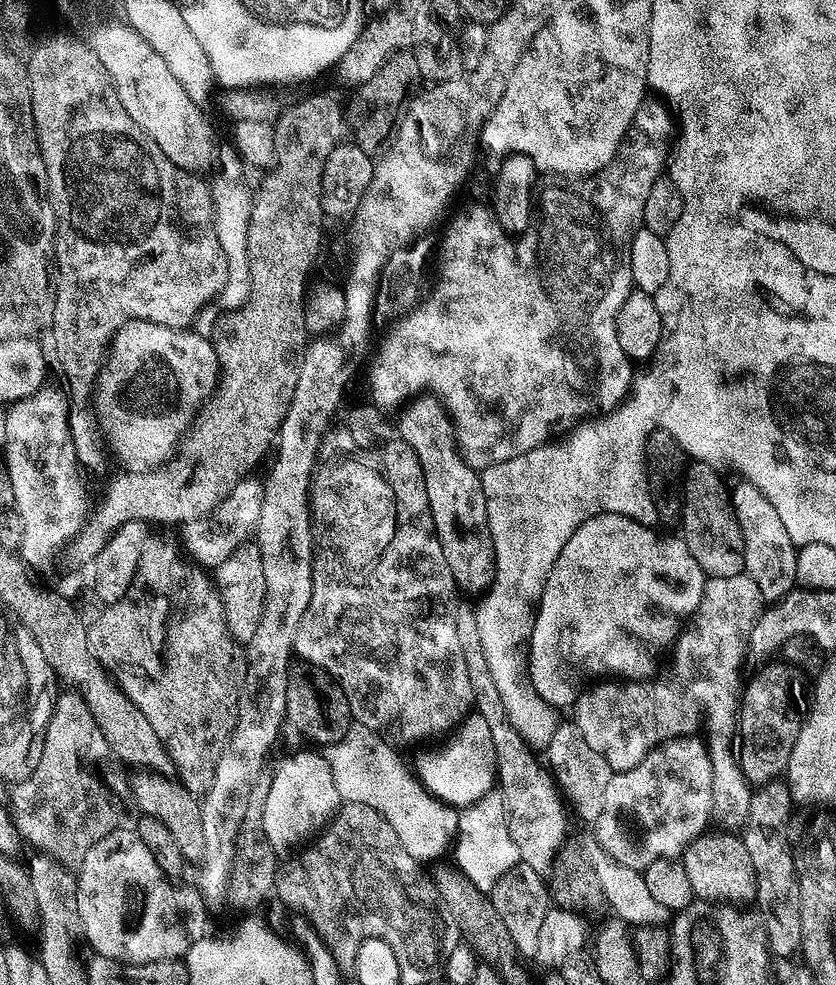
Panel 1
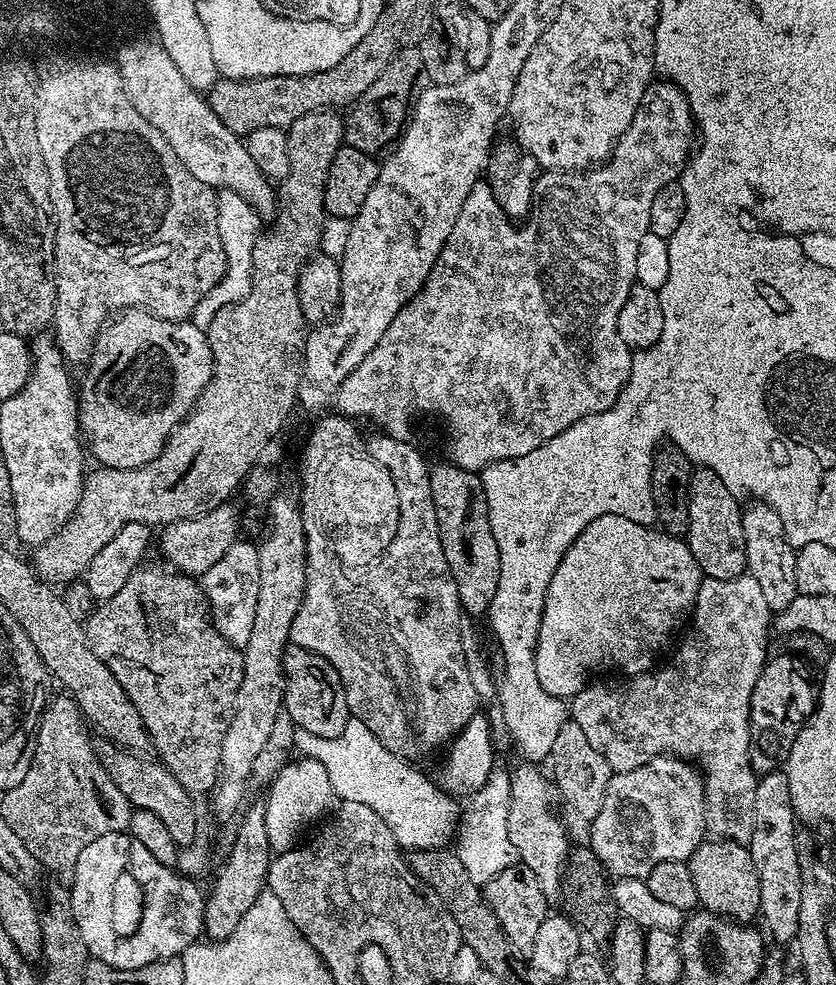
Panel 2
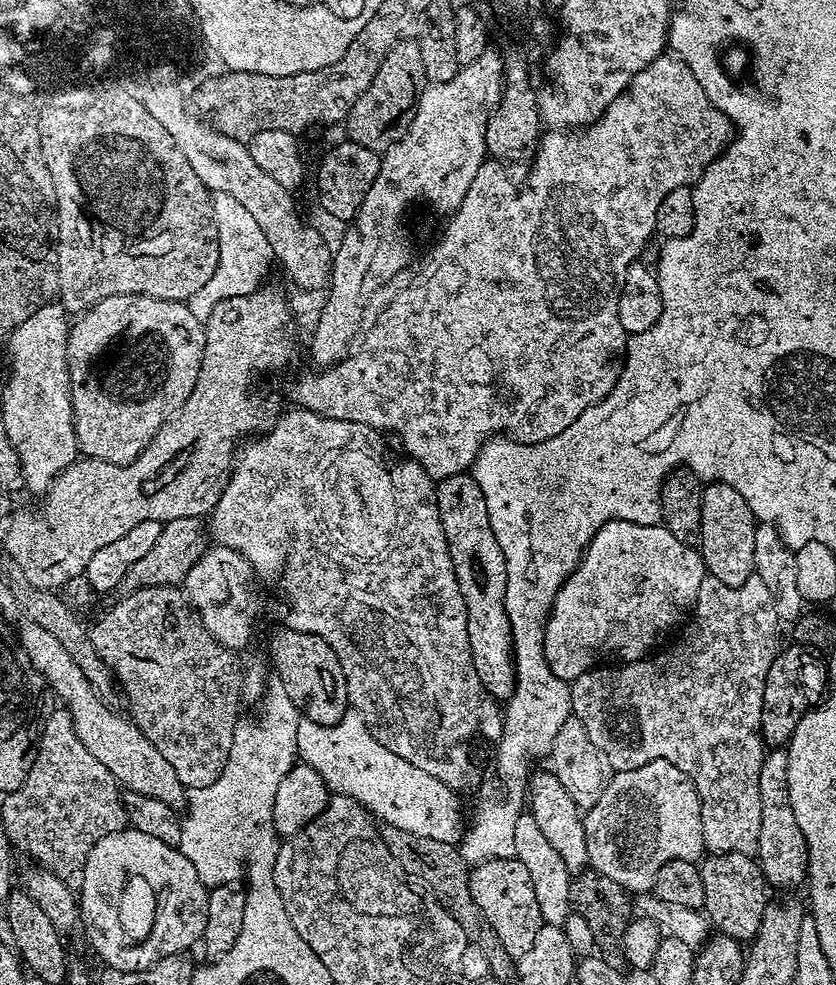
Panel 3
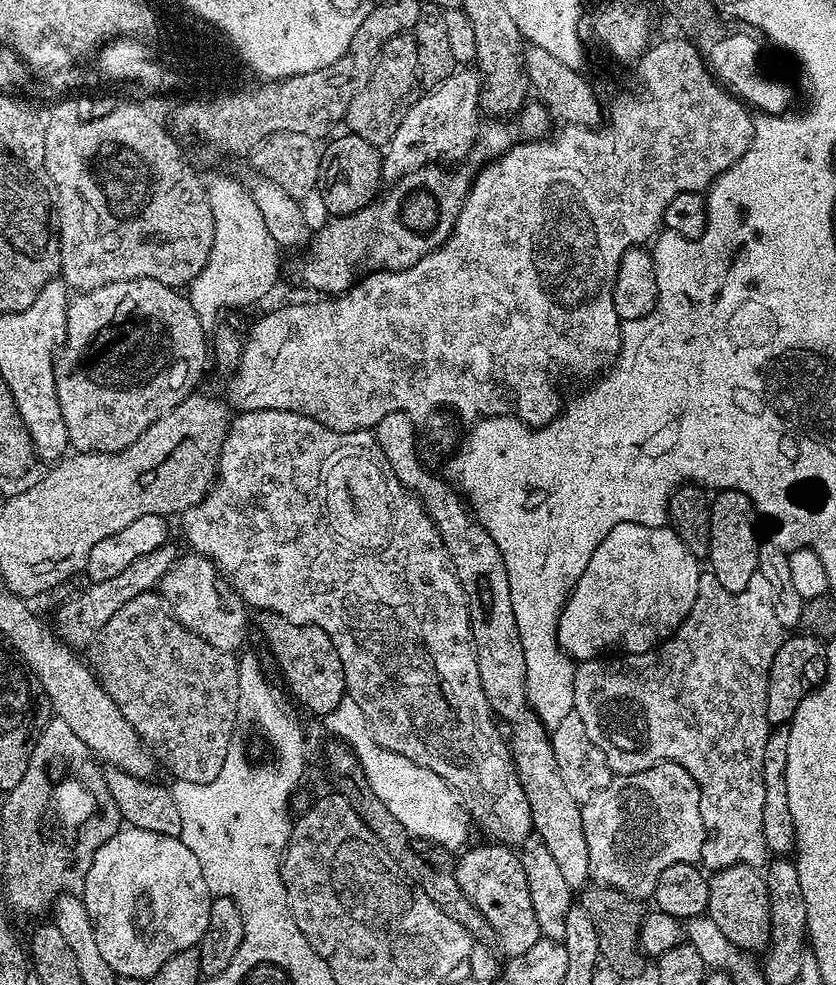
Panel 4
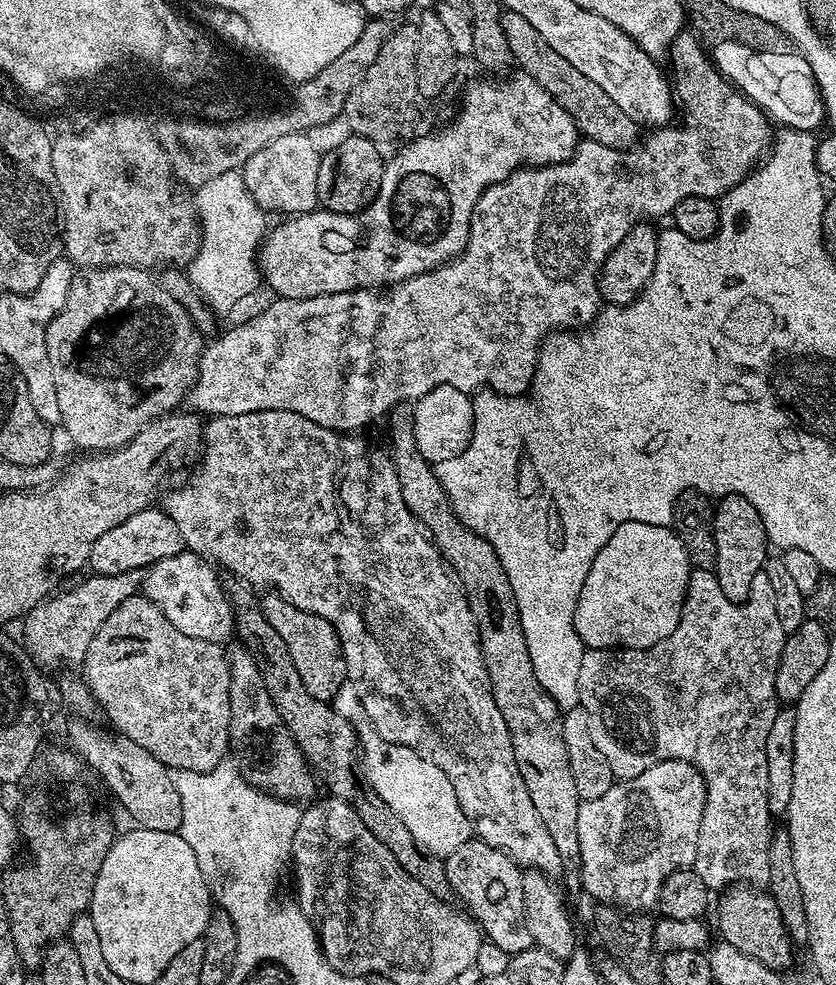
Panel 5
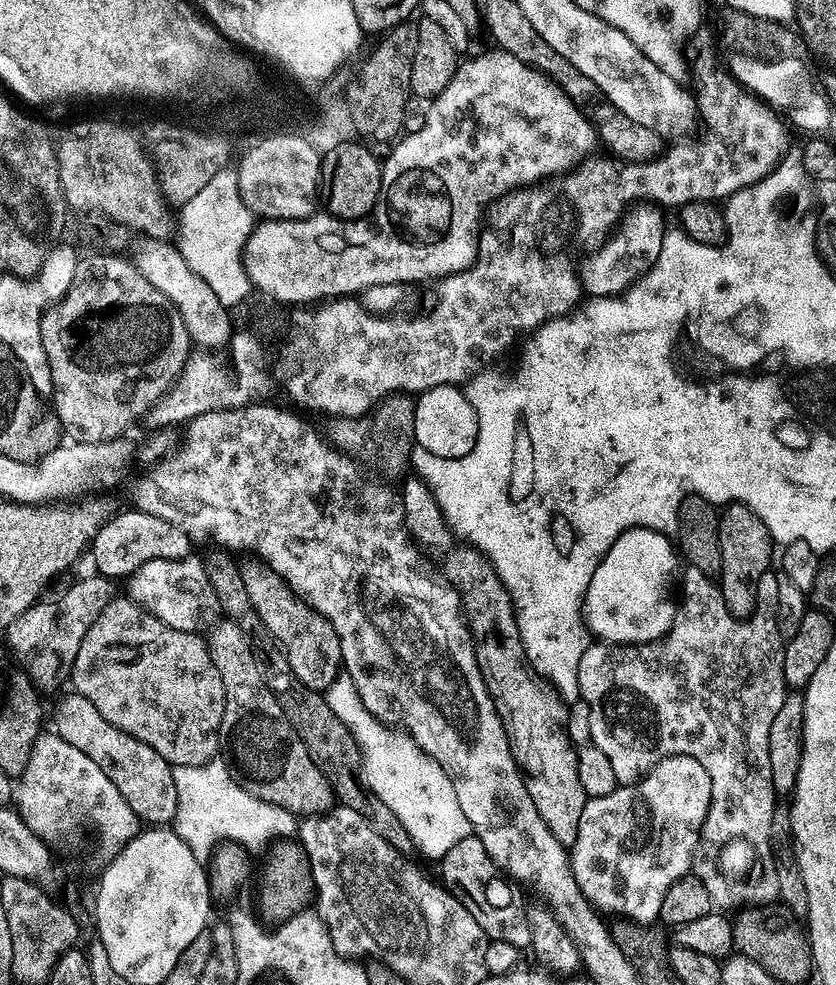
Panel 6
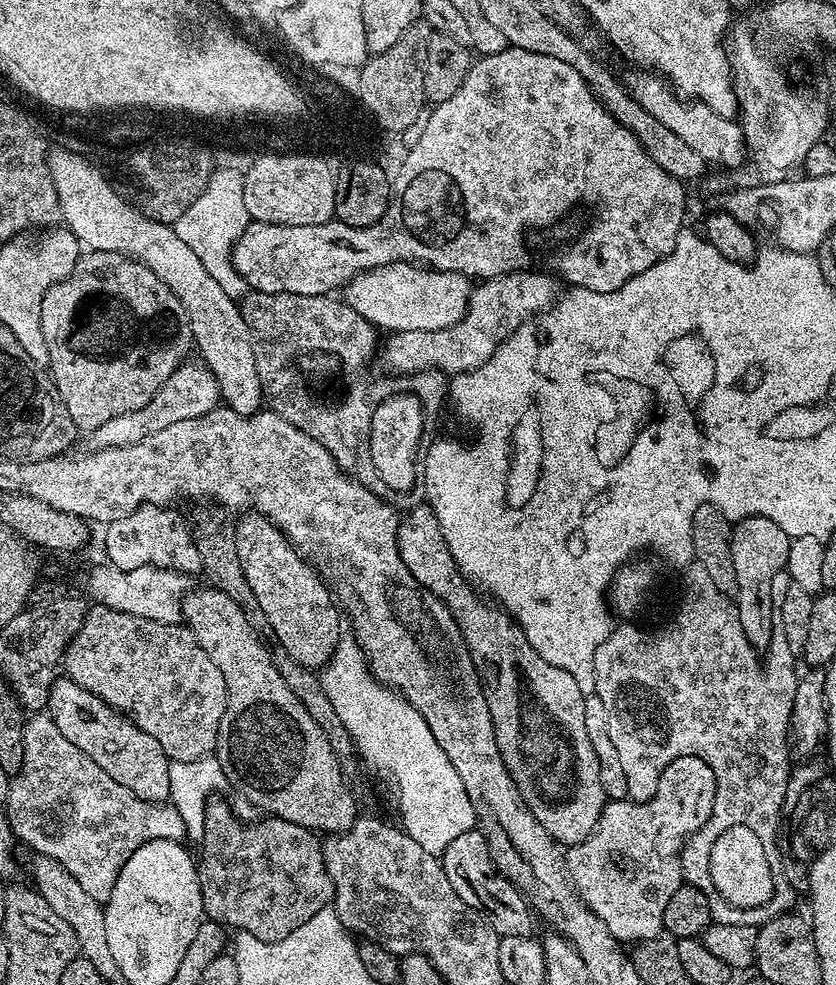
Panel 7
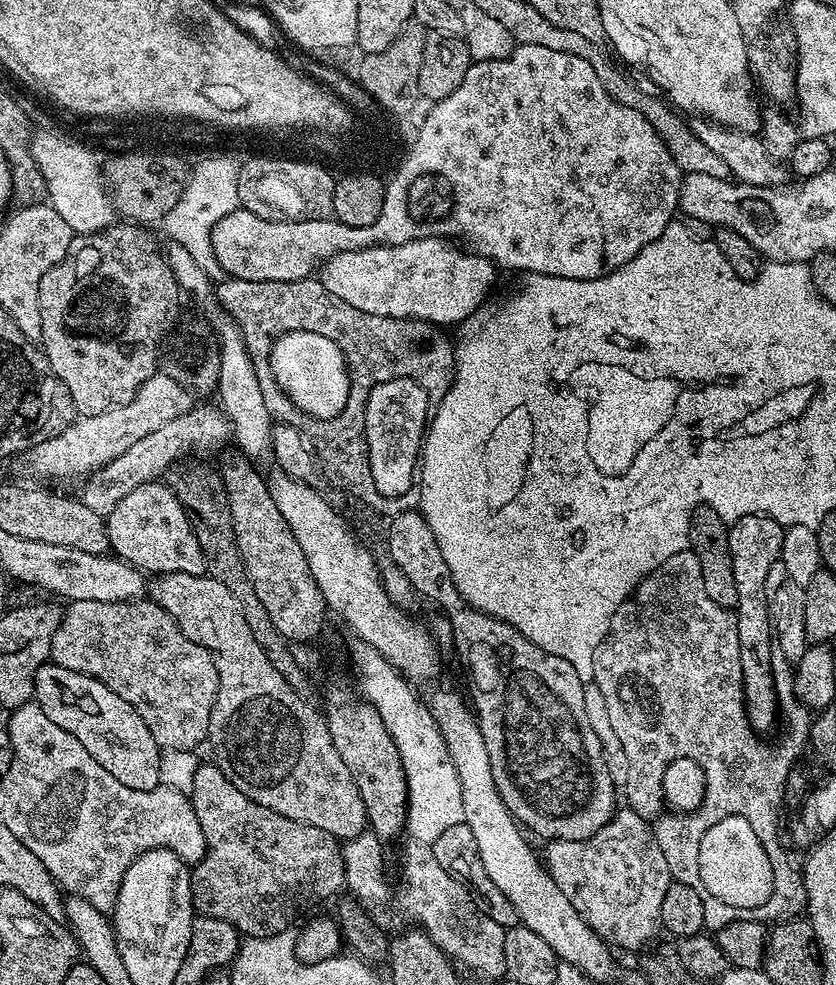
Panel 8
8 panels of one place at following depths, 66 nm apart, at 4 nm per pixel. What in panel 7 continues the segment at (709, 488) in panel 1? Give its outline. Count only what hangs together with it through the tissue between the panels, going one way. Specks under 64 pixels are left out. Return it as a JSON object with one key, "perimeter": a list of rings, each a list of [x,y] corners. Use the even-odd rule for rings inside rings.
{"perimeter":[[[748,516],[745,518],[745,520],[737,520],[735,523],[732,524],[732,537],[730,538],[730,558],[734,562],[734,578],[736,579],[736,590],[734,593],[734,600],[735,600],[735,606],[738,610],[738,618],[742,622],[742,630],[746,634],[746,638],[749,642],[751,642],[753,648],[757,650],[763,650],[764,647],[768,644],[768,639],[772,636],[772,622],[774,626],[774,620],[768,615],[771,614],[771,612],[774,612],[774,600],[772,604],[772,588],[768,583],[771,582],[772,579],[775,578],[776,575],[783,573],[785,571],[787,562],[788,562],[788,551],[790,550],[790,538],[787,536],[787,534],[782,530],[782,526],[778,526],[778,522],[770,522],[770,518],[762,518],[761,516]]]}

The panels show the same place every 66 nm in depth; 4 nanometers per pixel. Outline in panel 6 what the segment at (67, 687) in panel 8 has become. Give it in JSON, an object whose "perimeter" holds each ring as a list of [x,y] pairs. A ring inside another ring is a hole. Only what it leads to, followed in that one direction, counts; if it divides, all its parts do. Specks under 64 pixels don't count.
{"perimeter":[[[69,694],[56,708],[57,732],[70,746],[78,746],[86,758],[90,758],[100,767],[102,774],[118,786],[118,790],[130,802],[130,810],[148,826],[168,826],[175,821],[178,810],[178,790],[174,790],[172,777],[173,765],[158,754],[150,746],[146,746],[129,732],[115,728],[98,710],[94,710],[94,702],[75,694]]]}

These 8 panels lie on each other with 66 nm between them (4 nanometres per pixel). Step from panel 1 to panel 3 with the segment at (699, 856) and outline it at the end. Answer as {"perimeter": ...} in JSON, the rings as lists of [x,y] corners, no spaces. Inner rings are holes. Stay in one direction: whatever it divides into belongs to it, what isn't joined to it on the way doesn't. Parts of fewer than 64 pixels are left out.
{"perimeter":[[[718,852],[709,855],[699,869],[702,874],[703,911],[711,927],[719,935],[741,942],[751,941],[758,934],[764,911],[770,903],[770,885],[759,863],[746,852]]]}

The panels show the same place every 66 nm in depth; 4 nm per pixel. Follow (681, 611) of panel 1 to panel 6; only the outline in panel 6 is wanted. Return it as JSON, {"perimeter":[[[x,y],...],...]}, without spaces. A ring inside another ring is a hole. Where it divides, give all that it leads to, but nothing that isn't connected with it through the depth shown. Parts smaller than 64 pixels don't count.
{"perimeter":[[[632,528],[610,546],[584,595],[585,623],[593,637],[610,644],[648,644],[667,634],[677,610],[668,597],[668,587],[678,557],[673,541],[668,540],[663,532]]]}

